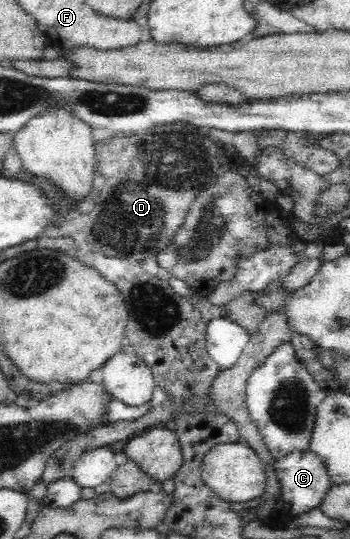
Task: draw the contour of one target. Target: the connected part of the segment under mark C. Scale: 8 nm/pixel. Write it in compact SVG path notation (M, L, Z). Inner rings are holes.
M312 450L292 451L286 453L286 457L274 459L275 474L282 490L284 511L298 516L319 508L328 491L333 487L332 478L328 476L326 466L321 457Z

